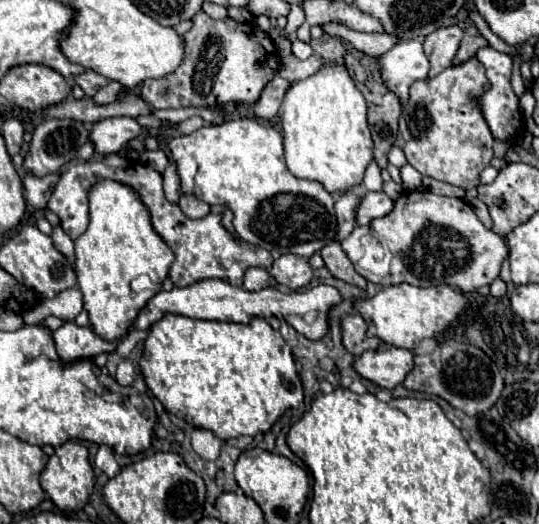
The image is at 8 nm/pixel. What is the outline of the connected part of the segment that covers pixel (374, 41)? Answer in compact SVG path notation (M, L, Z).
M327 24L323 26L325 32L335 34L351 42L357 50L369 54L369 56L381 56L385 52L385 46L395 46L399 42L397 36L393 34L381 34L381 36L365 36L363 32L353 32L349 28L341 28L341 24Z

